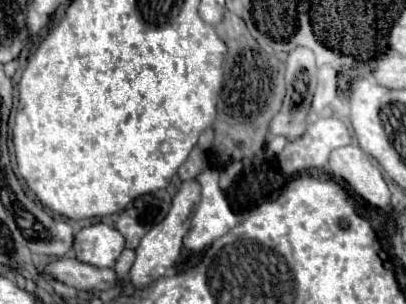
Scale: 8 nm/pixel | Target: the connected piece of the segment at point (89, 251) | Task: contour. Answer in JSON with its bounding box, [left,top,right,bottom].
[75,222,125,268]

